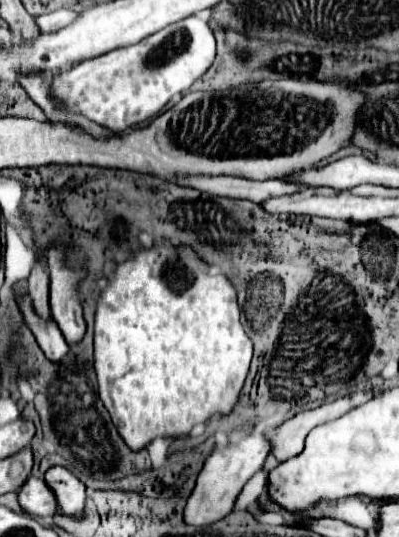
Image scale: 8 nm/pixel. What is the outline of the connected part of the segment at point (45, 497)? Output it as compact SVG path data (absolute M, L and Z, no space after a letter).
M28 477L18 493L18 503L22 509L26 509L26 513L36 515L36 517L46 517L46 515L58 513L54 495L50 495L50 489L48 489L48 485L44 485L44 479Z

